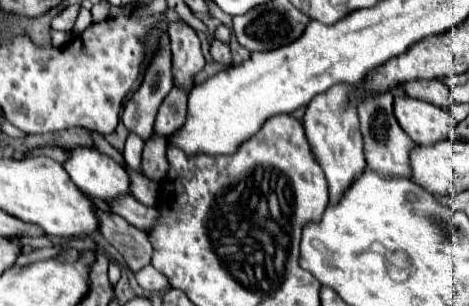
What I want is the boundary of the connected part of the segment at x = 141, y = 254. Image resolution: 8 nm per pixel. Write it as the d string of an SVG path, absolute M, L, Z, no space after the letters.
M94 208L94 214L98 218L98 230L102 238L122 254L124 262L132 272L150 264L152 246L142 230L134 228L122 216L116 216L112 212Z

